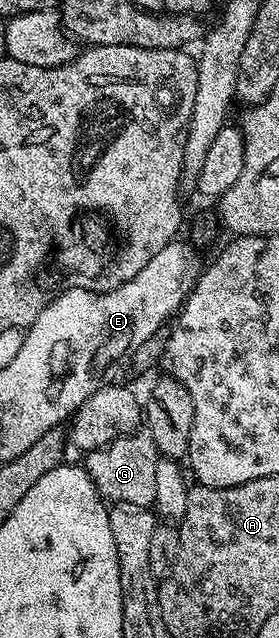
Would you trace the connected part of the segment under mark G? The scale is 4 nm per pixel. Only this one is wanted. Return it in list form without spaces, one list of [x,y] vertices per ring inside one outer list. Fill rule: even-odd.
[[[137,429],[131,435],[118,437],[83,456],[82,466],[94,481],[100,498],[109,504],[129,503],[139,507],[155,504],[154,484],[161,454],[156,450],[152,434],[147,429]]]

